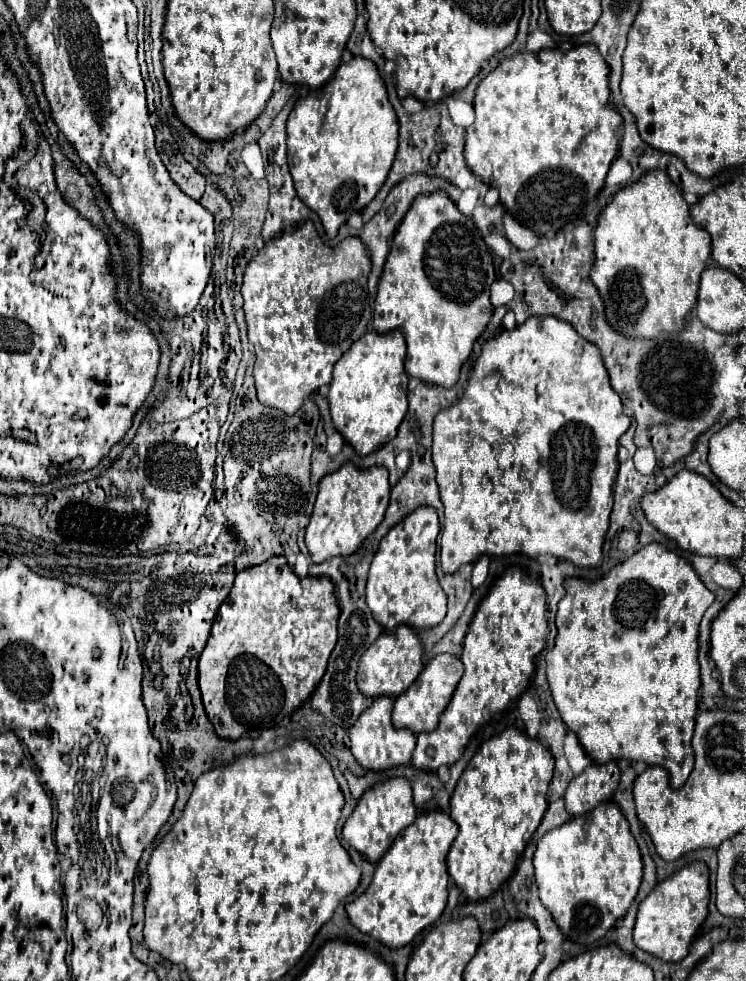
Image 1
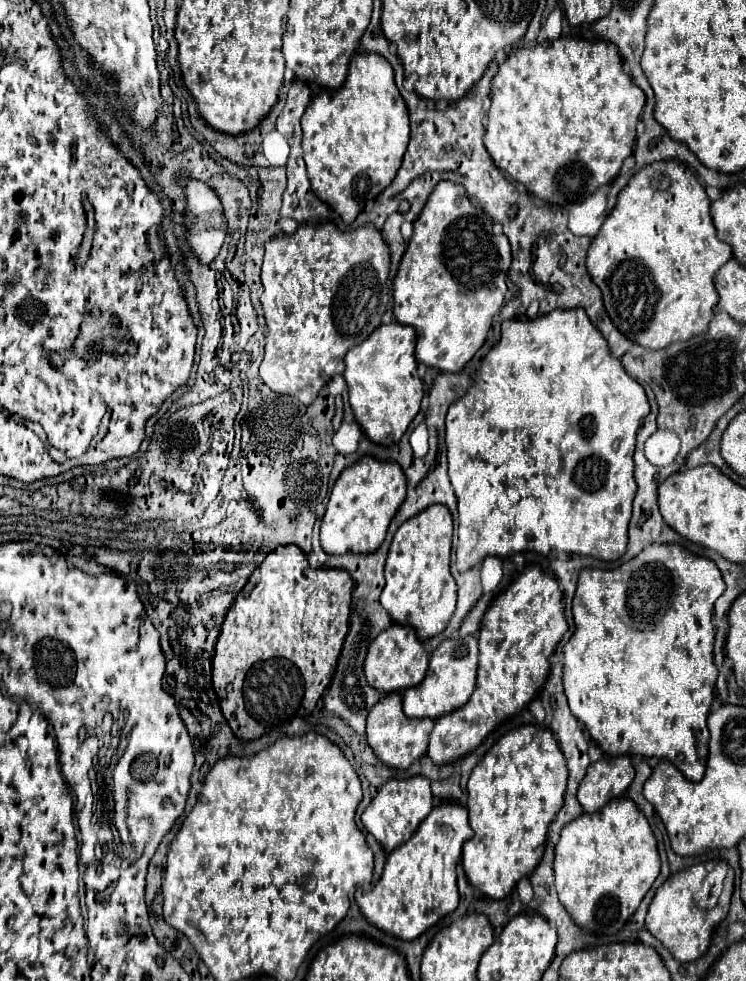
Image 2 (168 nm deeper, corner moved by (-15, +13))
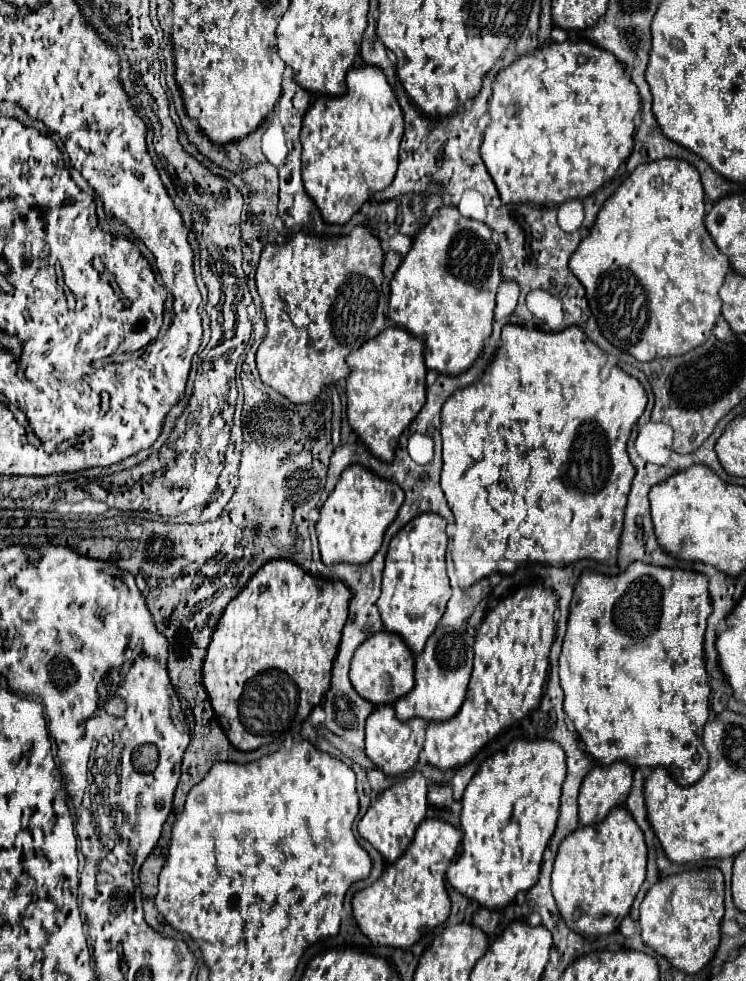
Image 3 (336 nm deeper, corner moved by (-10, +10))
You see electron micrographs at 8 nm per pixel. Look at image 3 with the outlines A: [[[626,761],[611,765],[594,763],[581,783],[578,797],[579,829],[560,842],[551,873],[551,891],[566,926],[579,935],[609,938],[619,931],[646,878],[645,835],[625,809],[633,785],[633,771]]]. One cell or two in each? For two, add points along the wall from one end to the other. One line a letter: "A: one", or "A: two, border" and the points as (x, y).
A: two, border (624, 806), (614, 808), (596, 824), (581, 826)

